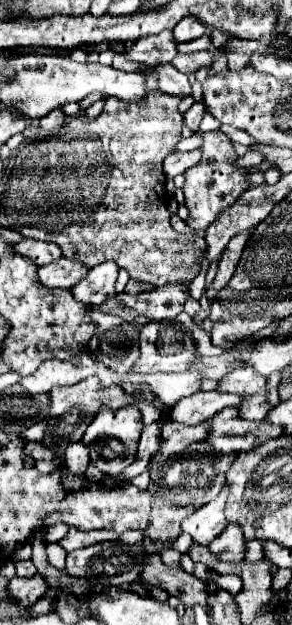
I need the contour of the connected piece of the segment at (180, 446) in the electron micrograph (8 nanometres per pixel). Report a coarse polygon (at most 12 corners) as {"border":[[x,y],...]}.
{"border":[[164,421],[160,449],[148,469],[204,441],[208,423],[190,425]]}

